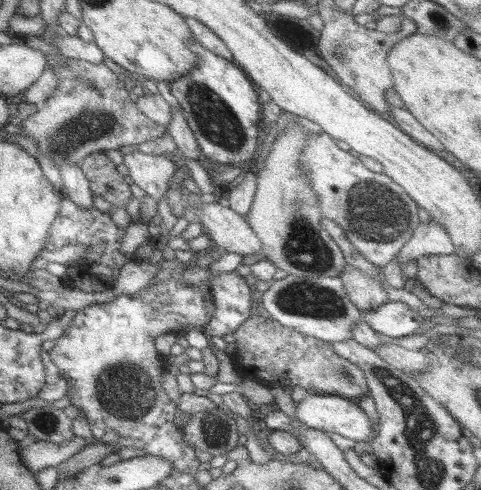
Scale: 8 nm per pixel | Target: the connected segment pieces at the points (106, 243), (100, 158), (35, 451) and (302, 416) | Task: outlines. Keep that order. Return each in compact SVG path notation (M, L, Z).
M62 195L58 215L50 227L45 249L58 251L66 244L86 244L90 249L85 256L65 265L67 275L62 277L62 281L74 289L99 293L113 287L114 282L118 281L119 270L124 263L135 260L133 257L126 258L121 252L124 236L125 230L118 228L106 212L80 208L74 201Z
M94 152L86 156L79 165L89 180L94 196L104 198L116 208L125 208L132 200L130 183L118 170L110 158L101 152Z
M73 436L64 444L52 444L29 438L21 443L21 459L30 472L38 474L40 470L62 464L86 445L86 441L78 436Z
M308 393L300 403L295 406L295 417L307 427L324 431L334 432L334 434L340 434L344 438L350 438L355 440L360 446L367 443L368 436L372 436L372 423L370 419L362 409L360 405L341 396L332 396L325 394Z

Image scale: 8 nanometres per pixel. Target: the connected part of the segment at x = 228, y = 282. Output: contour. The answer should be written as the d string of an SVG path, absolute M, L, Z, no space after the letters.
M237 271L212 276L210 281L216 311L202 329L209 338L233 334L251 317L254 291Z

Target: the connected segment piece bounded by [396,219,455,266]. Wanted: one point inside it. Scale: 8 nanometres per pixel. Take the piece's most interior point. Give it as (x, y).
(428, 239)

